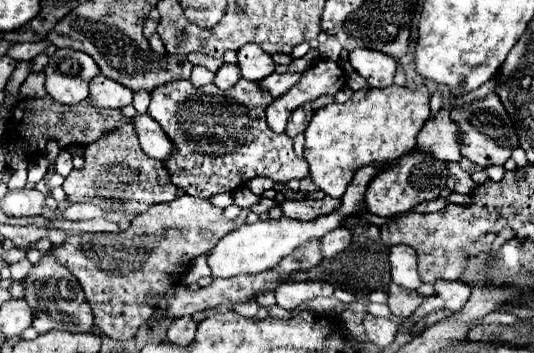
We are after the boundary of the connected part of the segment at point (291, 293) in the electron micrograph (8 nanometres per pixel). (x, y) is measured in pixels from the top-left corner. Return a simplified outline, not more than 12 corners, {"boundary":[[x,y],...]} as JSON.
{"boundary":[[323,280],[283,282],[275,290],[281,308],[293,312],[307,300],[331,296]]}

